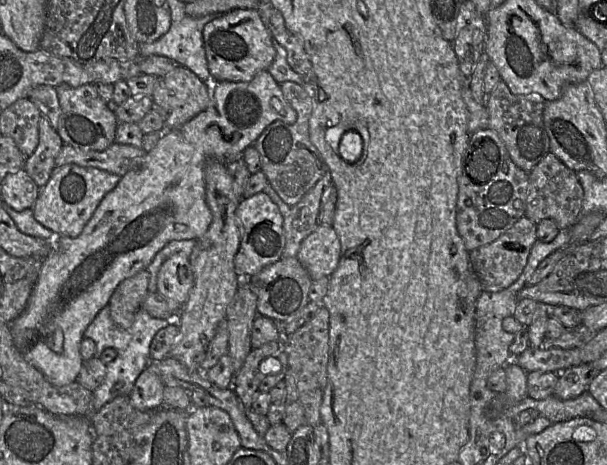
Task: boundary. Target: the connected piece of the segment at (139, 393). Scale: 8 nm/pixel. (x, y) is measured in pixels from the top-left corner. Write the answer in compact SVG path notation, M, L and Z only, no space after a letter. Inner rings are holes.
M152 362L138 376L130 394L130 402L140 411L156 411L164 406L165 385L153 370Z

